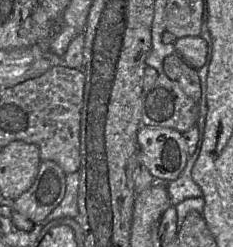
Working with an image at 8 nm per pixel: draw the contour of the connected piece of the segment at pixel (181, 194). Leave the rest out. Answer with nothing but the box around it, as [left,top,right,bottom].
[167,122,205,206]

